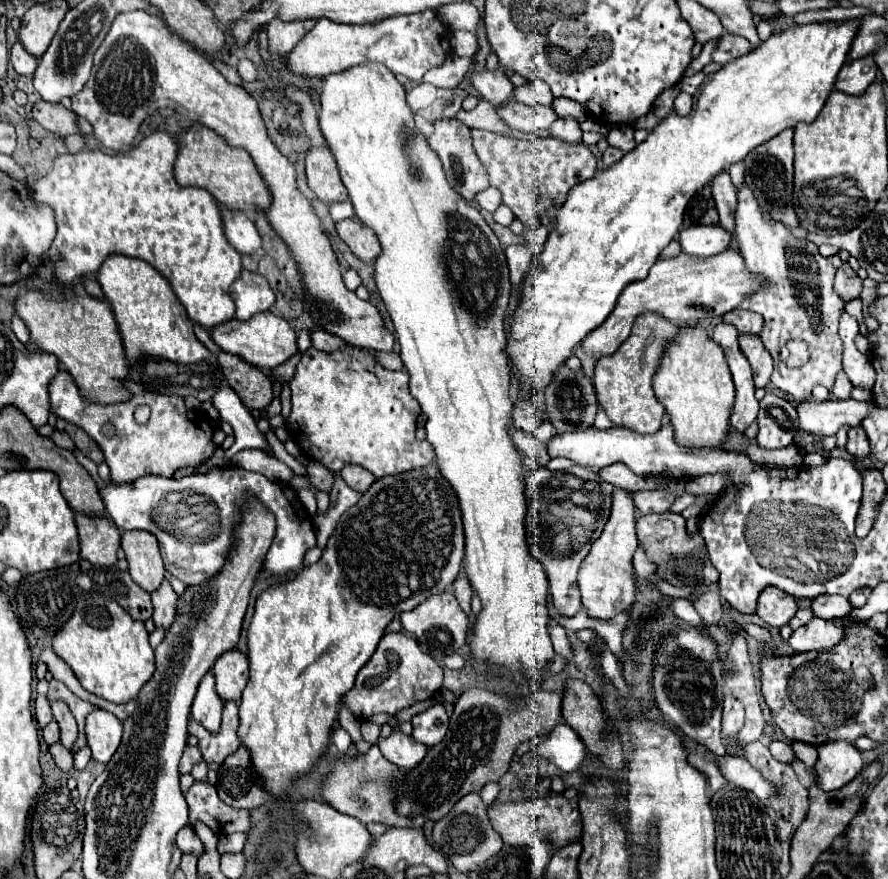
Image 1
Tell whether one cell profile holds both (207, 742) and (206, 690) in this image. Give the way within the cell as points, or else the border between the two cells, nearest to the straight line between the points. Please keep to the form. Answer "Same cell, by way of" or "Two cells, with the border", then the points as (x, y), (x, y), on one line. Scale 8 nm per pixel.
Two cells, with the border (190, 716), (192, 716), (200, 725), (202, 725), (204, 729), (207, 729), (212, 733), (217, 733), (221, 727), (223, 702)

